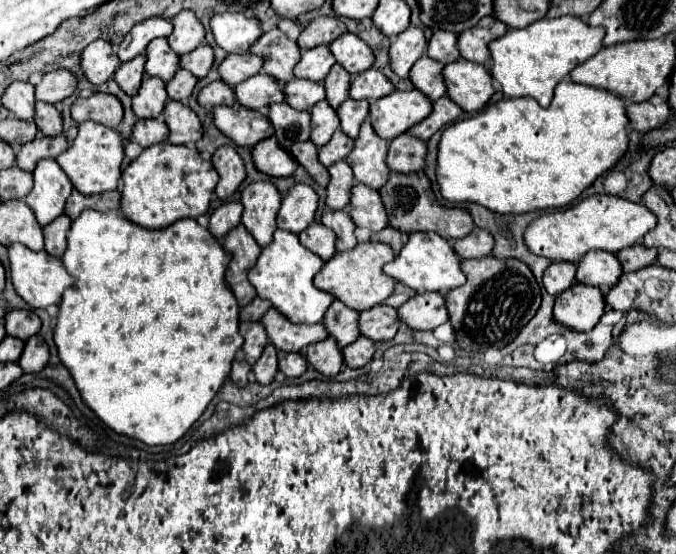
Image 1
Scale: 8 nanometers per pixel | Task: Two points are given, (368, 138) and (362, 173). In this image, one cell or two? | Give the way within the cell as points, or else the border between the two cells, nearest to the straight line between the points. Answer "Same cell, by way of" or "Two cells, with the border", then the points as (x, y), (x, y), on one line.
Same cell, by way of (374, 139), (368, 163)

